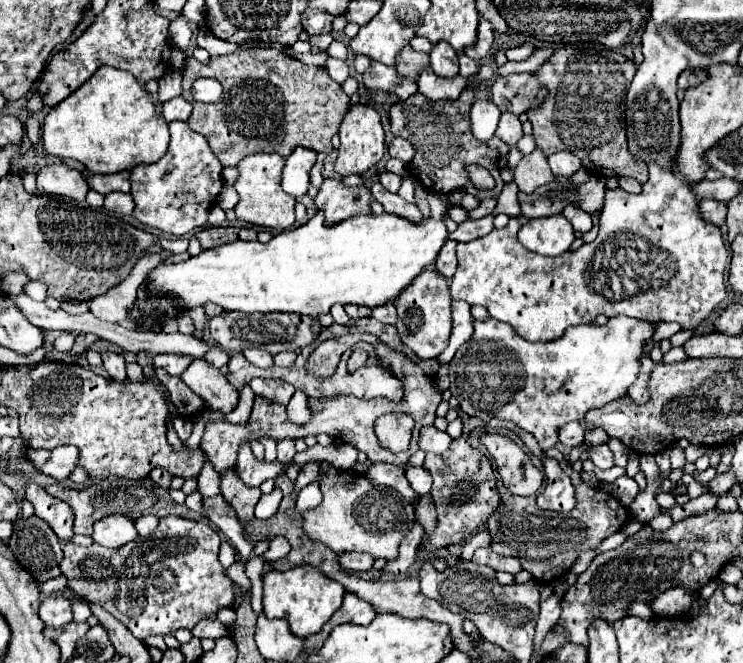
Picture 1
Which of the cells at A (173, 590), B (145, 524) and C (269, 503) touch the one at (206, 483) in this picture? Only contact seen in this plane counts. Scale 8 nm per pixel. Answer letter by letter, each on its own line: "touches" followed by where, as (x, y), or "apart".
A: apart
B: apart
C: apart

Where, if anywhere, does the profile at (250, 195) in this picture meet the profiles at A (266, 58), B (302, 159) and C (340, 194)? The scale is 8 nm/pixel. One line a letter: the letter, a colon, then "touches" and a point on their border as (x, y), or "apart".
A: touches (261, 152)
B: touches (281, 183)
C: apart

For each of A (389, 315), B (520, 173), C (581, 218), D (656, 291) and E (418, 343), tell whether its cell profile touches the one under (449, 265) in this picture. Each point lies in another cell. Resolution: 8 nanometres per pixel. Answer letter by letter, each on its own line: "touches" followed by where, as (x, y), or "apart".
A: apart
B: apart
C: apart
D: touches (456, 262)
E: touches (440, 273)

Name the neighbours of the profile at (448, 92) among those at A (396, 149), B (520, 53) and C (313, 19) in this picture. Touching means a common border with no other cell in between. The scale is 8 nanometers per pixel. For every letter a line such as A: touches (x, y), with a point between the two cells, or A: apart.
A: apart
B: apart
C: apart

